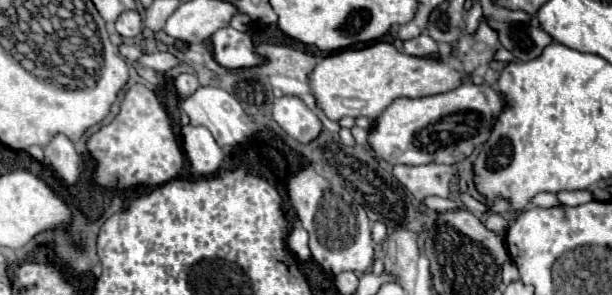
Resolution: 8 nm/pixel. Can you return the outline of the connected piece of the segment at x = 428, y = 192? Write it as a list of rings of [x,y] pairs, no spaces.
[[[431,162],[423,166],[395,166],[393,174],[417,200],[423,200],[429,196],[449,196],[455,168]]]

